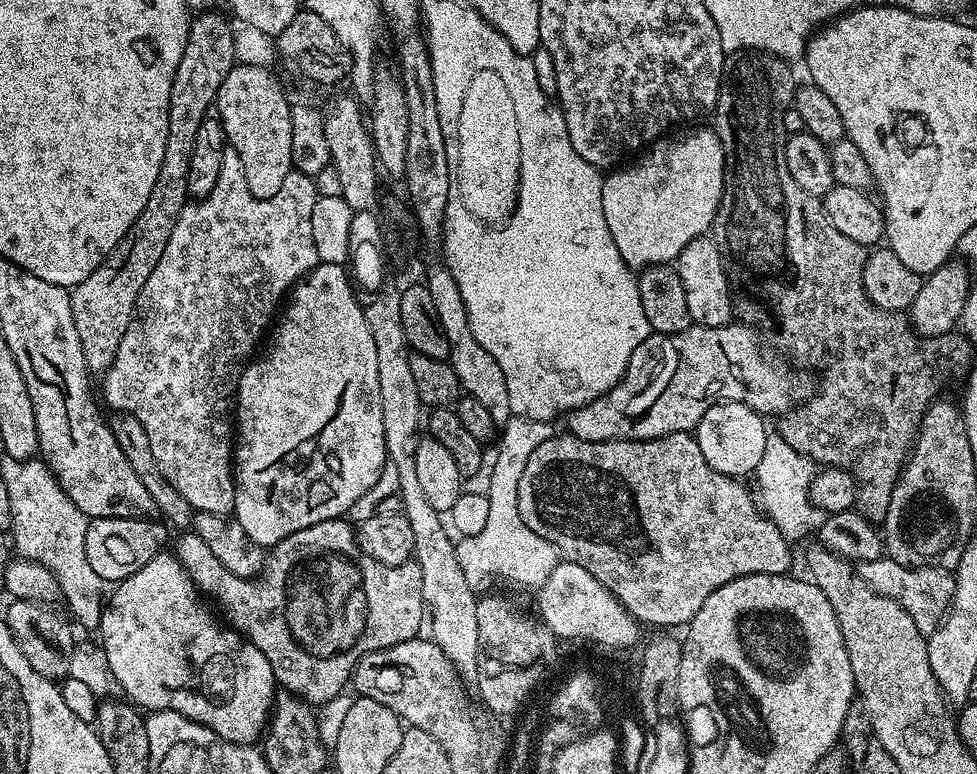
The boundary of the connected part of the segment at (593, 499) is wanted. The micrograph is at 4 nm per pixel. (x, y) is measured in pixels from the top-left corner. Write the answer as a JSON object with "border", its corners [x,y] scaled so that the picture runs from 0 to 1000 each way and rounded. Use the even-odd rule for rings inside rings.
{"border":[[[691,558],[678,566],[668,568],[617,568],[616,571],[600,571],[596,566],[584,561],[567,561],[559,571],[542,587],[542,597],[538,597],[538,607],[534,607],[530,623],[530,659],[534,664],[534,674],[547,685],[555,695],[559,695],[569,707],[570,714],[578,725],[596,731],[596,736],[604,736],[616,757],[628,766],[647,796],[658,807],[672,806],[676,814],[688,814],[691,806],[703,809],[714,793],[719,778],[731,767],[748,749],[754,749],[768,742],[792,742],[801,744],[811,729],[812,704],[800,690],[794,676],[787,669],[776,650],[775,642],[766,637],[766,630],[756,619],[741,615],[732,610],[719,592],[719,581],[714,576],[711,562],[703,558]]]}

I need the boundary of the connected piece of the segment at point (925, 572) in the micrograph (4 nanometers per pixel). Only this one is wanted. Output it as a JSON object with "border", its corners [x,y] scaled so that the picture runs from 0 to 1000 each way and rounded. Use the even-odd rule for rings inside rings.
{"border":[[[912,721],[881,724],[878,729],[880,744],[897,765],[919,776],[936,798],[942,817],[953,819],[966,801],[970,784],[974,782],[974,769],[979,761],[977,743],[966,731],[934,731],[920,729]]]}

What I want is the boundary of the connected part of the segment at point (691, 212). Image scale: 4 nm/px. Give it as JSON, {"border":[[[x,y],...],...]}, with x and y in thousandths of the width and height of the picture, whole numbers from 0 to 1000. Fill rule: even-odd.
{"border":[[[728,164],[711,165],[697,169],[697,176],[681,174],[658,198],[656,207],[640,211],[618,227],[616,276],[620,276],[620,292],[624,292],[624,307],[628,307],[633,328],[648,349],[658,349],[664,341],[688,341],[710,307],[722,304],[733,288],[733,273],[741,249],[741,190]]]}

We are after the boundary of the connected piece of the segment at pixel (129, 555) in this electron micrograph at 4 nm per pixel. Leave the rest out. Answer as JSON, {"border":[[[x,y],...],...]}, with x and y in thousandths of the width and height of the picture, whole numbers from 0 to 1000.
{"border":[[[97,669],[88,685],[88,721],[102,749],[122,752],[145,736],[149,726],[169,712],[172,687],[173,678],[160,669]]]}

